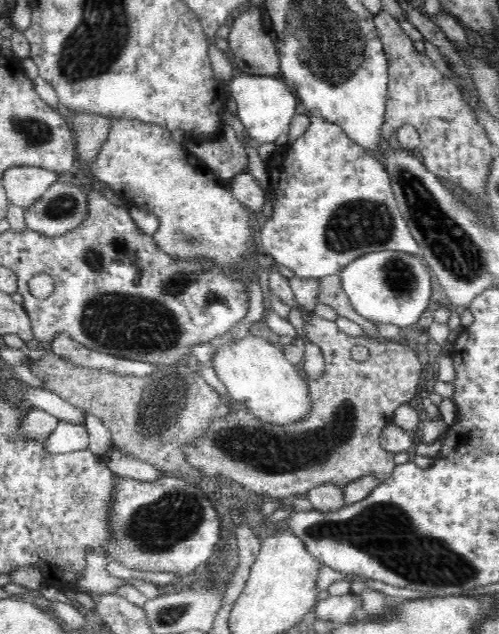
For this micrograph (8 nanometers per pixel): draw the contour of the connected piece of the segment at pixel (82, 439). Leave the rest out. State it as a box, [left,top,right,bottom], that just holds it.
[45,420,88,455]

